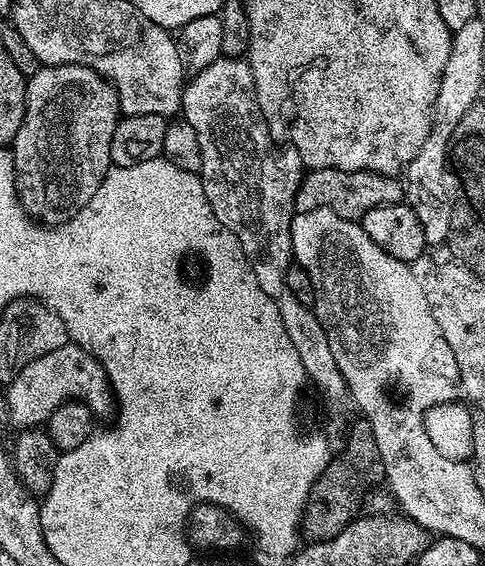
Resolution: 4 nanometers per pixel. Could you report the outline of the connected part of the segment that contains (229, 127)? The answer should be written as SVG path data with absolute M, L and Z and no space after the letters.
M220 56L214 60L213 63L207 64L203 69L196 71L196 73L186 81L185 89L181 92L180 113L183 115L183 119L185 119L187 124L191 124L191 127L194 128L196 139L199 140L199 152L202 153L202 164L199 175L202 180L203 191L207 194L207 200L210 201L211 208L214 209L215 215L218 216L220 223L222 223L224 227L229 228L238 238L238 242L242 246L243 254L246 256L247 261L250 262L251 270L255 274L255 279L259 282L259 287L263 288L263 292L265 292L271 300L277 302L279 314L283 320L283 327L286 328L287 335L289 335L291 343L295 346L295 352L299 352L300 363L303 364L303 368L305 369L306 379L311 383L311 386L317 389L318 396L325 401L325 406L329 409L330 416L333 418L339 417L340 414L344 412L345 402L347 406L347 399L349 398L349 389L343 380L343 372L339 372L339 364L335 364L335 355L331 353L331 344L327 344L327 332L323 328L323 324L317 319L316 314L313 313L310 307L304 306L304 304L292 294L291 288L287 286L287 280L285 279L285 270L288 269L293 262L293 249L291 248L289 225L293 223L296 192L298 186L301 184L303 175L303 167L299 152L295 152L295 148L291 145L278 144L273 141L273 138L269 134L267 124L261 115L261 109L259 108L257 97L255 96L255 84L251 76L251 68L245 58L227 58Z

